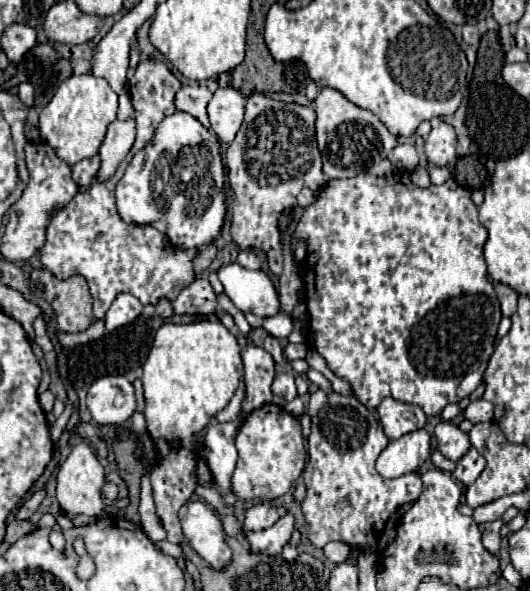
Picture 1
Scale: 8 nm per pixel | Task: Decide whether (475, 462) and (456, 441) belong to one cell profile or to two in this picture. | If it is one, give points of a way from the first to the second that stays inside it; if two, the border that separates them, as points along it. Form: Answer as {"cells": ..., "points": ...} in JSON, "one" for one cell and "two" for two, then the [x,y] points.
{"cells":"two","points":[[456,463],[472,446]]}

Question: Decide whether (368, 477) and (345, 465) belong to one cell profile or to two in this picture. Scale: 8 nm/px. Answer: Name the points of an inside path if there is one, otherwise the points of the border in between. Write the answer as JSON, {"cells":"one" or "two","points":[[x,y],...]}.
{"cells":"one","points":[[362,484]]}

